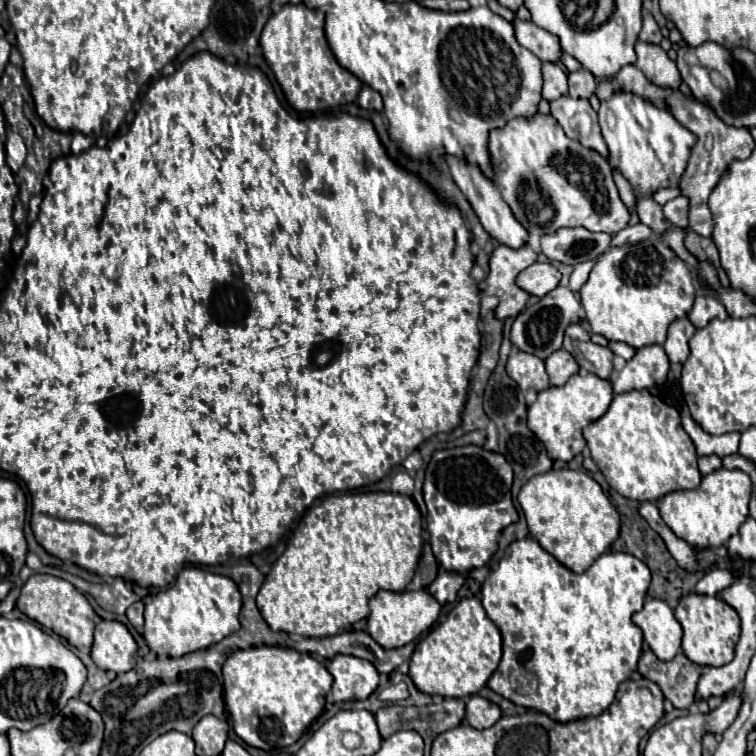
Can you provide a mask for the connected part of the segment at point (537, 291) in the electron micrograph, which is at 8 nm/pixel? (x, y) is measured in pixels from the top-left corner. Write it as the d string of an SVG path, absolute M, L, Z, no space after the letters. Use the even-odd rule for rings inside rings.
M533 263L517 275L517 285L535 297L551 293L559 281L561 273L551 263Z

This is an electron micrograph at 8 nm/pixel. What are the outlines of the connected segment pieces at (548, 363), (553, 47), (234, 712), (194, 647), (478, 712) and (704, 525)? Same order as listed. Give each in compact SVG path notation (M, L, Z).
M559 349L559 351L551 353L545 359L545 367L547 367L547 375L549 375L551 385L565 385L567 379L579 371L577 361L565 349Z
M517 17L513 19L513 29L515 29L515 37L517 37L519 45L529 49L541 61L553 61L553 63L559 61L561 47L559 47L559 39L555 35L537 27L531 21L521 21Z
M280 646L239 649L227 657L222 674L225 707L235 733L265 751L293 745L321 713L333 684L333 676L311 655Z
M185 567L173 587L159 591L145 605L143 637L157 655L181 657L219 643L223 637L239 629L241 593L233 579L203 571L199 567Z
M473 695L467 701L465 719L475 729L487 729L487 727L493 727L501 719L501 709L499 709L499 705L491 703L489 699L485 699L481 695Z
M717 469L701 479L697 489L689 491L673 491L659 499L659 511L663 521L671 527L671 531L699 547L721 547L729 541L731 535L737 533L745 517L749 515L749 499L751 499L751 479L741 469Z

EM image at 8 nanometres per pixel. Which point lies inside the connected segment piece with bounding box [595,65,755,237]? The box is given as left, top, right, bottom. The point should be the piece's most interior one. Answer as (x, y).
(717, 145)

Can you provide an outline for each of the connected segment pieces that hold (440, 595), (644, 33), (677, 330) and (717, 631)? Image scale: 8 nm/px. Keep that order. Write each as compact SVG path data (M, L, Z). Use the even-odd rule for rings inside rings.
M441 569L437 579L427 587L427 591L439 601L439 603L453 603L457 599L457 593L463 585L463 577L453 571Z
M645 13L645 17L643 17L643 29L639 33L639 39L647 41L647 43L661 43L661 39L663 39L657 21L649 13Z
M687 317L677 319L673 321L673 325L669 325L669 333L667 333L667 341L663 343L663 349L671 363L683 363L689 357L687 341L691 339L693 333L695 327Z
M685 595L679 605L675 607L675 617L683 627L683 653L689 661L707 667L721 667L733 661L733 653L741 635L741 625L737 611L729 607L719 597L705 597L705 595Z

